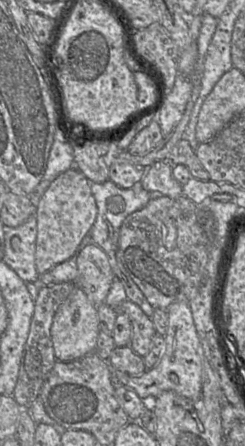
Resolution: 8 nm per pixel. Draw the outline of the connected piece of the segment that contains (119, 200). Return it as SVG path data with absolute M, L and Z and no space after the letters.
M110 180L104 183L92 182L91 191L95 198L98 210L95 223L89 232L92 243L98 245L106 253L115 278L119 279L124 286L127 300L130 300L138 305L142 309L142 311L151 318L154 308L147 301L144 294L134 283L134 281L121 270L119 262L117 260L117 247L119 231L124 219L131 213L145 207L147 203L152 199L152 195L142 187L140 182L135 183L130 188L121 188Z

